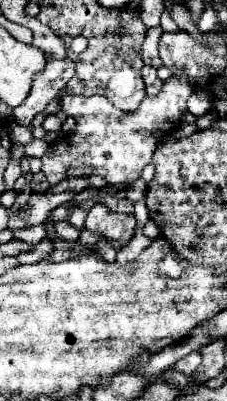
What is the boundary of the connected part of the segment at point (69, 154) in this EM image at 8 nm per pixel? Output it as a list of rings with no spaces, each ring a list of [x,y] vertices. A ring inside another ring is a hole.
[[[175,73],[163,83],[163,89],[157,95],[147,95],[137,111],[121,111],[103,95],[63,95],[61,111],[77,121],[77,129],[61,139],[61,143],[55,141],[41,157],[43,175],[51,187],[67,177],[91,175],[99,175],[111,185],[125,187],[125,183],[131,183],[141,175],[141,169],[151,161],[157,145],[181,123],[181,113],[185,111],[191,93],[193,89],[187,81],[187,73]]]

